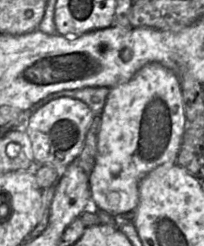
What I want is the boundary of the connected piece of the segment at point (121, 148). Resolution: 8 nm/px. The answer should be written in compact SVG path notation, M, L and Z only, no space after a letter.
M159 63L146 64L130 80L110 90L100 117L95 165L89 175L91 199L100 210L110 215L135 211L139 204L141 180L155 168L176 162L187 125L180 79Z

